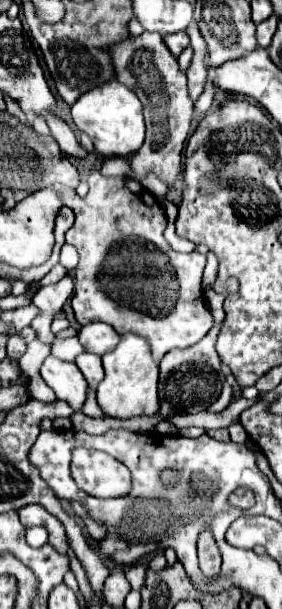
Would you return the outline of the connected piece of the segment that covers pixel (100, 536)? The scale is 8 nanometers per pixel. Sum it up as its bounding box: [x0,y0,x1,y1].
[71,501,105,541]

